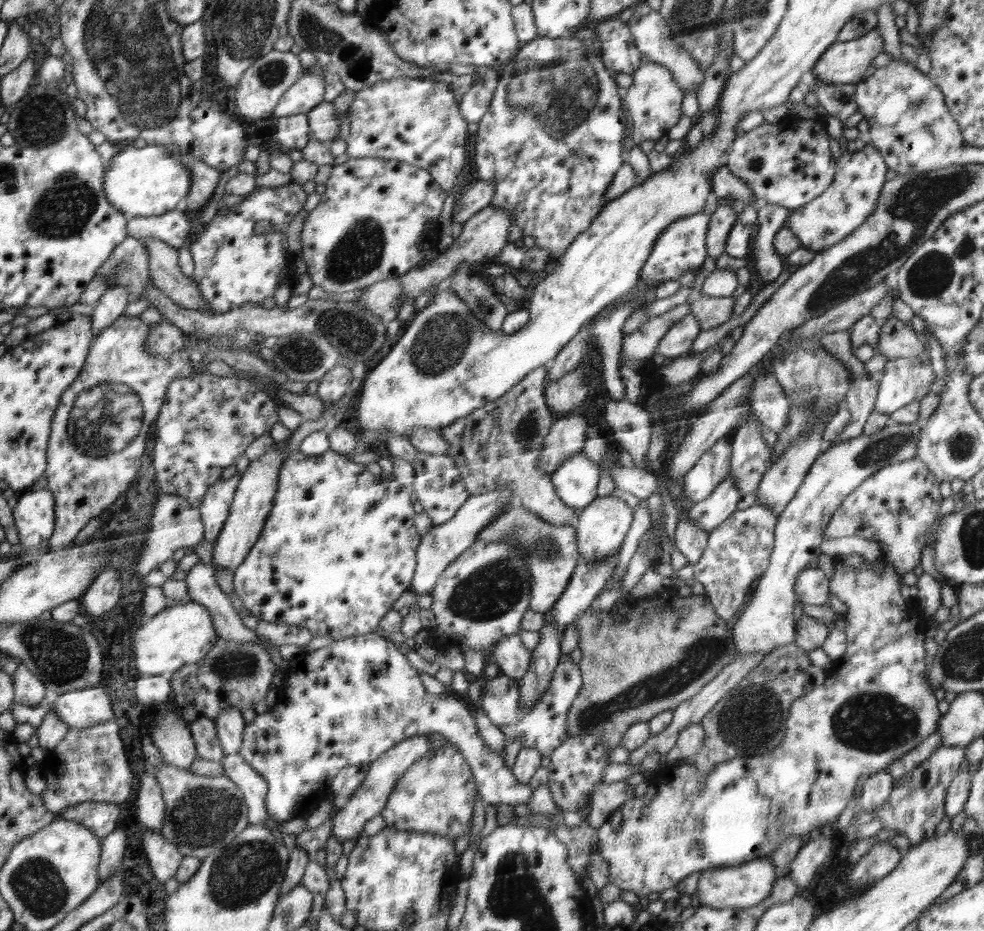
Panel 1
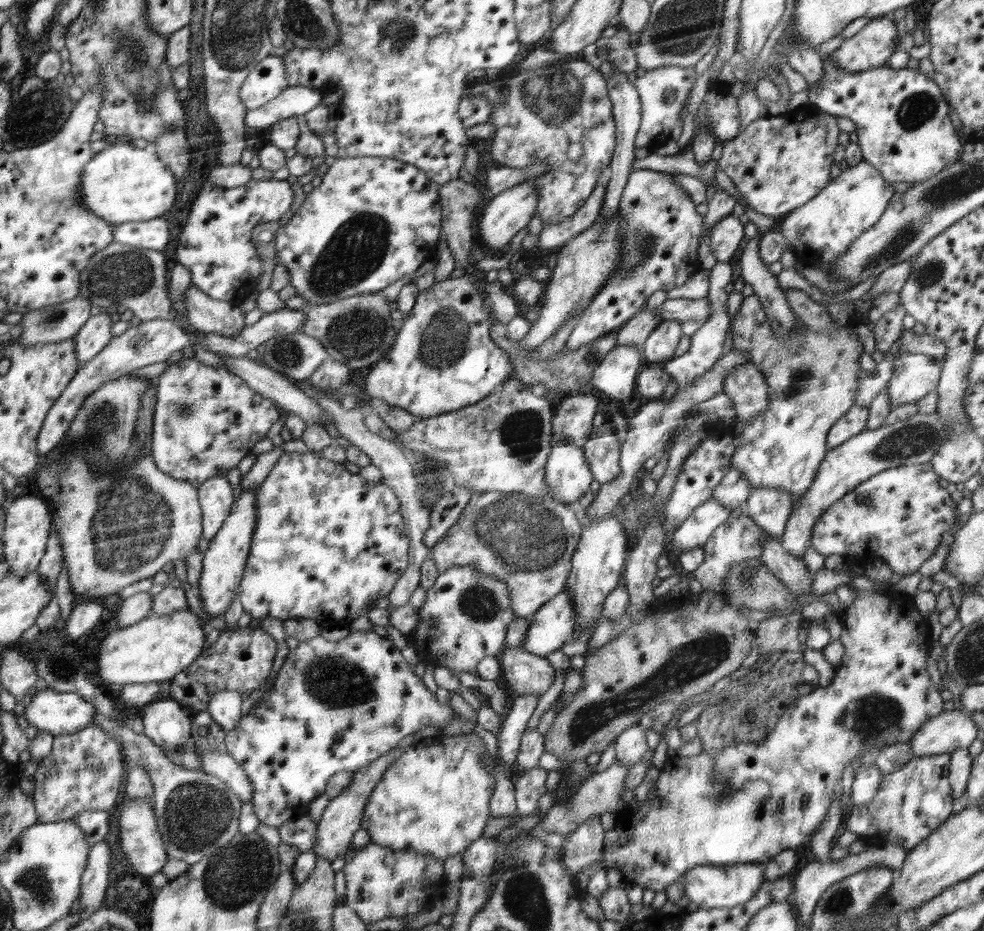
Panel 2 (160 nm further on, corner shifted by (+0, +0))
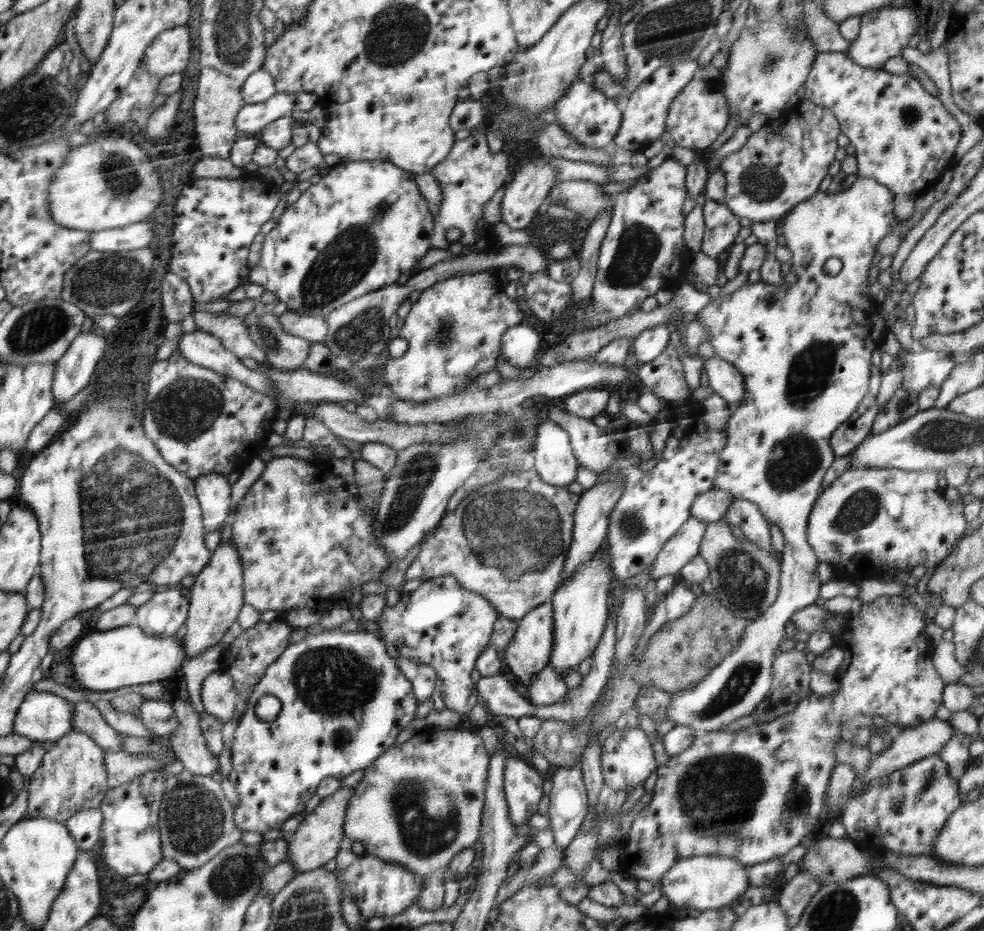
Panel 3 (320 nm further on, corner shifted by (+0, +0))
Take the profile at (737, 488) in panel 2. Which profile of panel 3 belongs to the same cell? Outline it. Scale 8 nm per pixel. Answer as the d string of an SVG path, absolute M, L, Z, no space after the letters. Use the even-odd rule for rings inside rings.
M711 489L694 500L691 516L708 523L720 521L730 508L732 500L734 495L724 490Z

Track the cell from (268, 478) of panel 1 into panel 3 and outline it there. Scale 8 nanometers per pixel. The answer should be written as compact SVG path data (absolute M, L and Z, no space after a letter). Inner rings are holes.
M226 535L216 547L213 558L210 558L210 561L206 563L205 569L195 577L195 583L190 587L190 597L192 598L192 604L190 605L189 620L186 621L186 630L183 634L186 661L202 654L210 646L216 646L222 640L222 636L226 634L226 630L232 626L232 622L236 620L236 616L240 614L240 609L245 604L244 568L242 567L241 556L238 555L238 550L233 545L229 535Z

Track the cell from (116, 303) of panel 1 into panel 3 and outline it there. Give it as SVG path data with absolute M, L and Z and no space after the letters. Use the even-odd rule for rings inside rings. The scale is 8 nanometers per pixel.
M91 329L73 341L69 346L68 352L57 361L56 376L53 378L53 397L54 402L60 404L72 400L82 388L86 388L94 380L94 370L96 364L100 362L102 355L110 347L105 341L105 332Z

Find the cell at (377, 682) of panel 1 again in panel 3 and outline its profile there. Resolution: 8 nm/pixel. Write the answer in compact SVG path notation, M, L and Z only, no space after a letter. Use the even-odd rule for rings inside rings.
M332 629L316 635L306 633L306 636L299 642L290 643L289 648L265 670L265 676L258 681L256 688L249 694L246 712L240 717L239 727L234 733L234 743L231 748L232 770L229 773L229 780L236 787L240 800L236 812L233 814L233 822L236 822L237 829L263 834L274 828L280 828L288 818L292 818L294 814L300 814L304 810L306 802L310 800L312 794L316 793L316 786L320 785L322 781L328 780L330 777L343 778L356 770L362 770L372 765L378 757L385 753L386 749L393 745L400 730L414 720L414 712L416 712L416 698L414 698L412 686L410 686L410 680L406 676L402 676L402 672L396 666L396 661L388 655L385 641L380 636L366 630L342 632ZM266 694L273 694L282 703L282 710L274 721L264 721L255 713L255 707L260 698Z

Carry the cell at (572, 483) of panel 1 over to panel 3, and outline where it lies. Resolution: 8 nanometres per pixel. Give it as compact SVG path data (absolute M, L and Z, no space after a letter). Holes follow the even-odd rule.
M540 423L534 438L532 466L546 484L568 488L576 482L580 464L570 445L569 435L556 423Z

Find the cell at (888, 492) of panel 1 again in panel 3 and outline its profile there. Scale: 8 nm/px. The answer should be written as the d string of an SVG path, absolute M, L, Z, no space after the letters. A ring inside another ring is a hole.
M856 468L856 470L846 470L844 474L840 474L824 492L819 494L819 498L814 504L808 519L807 541L812 547L812 550L814 550L818 561L831 565L836 574L836 578L847 580L849 583L854 583L861 579L872 579L877 574L886 573L886 571L890 571L894 567L905 572L912 571L912 569L918 566L924 566L927 570L935 569L944 558L949 556L954 542L964 534L967 524L967 520L963 515L964 505L962 502L952 503L945 499L944 492L938 485L938 478L940 476L942 474L931 469L906 471L896 468L860 468L860 470Z

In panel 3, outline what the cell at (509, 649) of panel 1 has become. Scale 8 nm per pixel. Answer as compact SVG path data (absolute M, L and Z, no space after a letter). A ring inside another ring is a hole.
M549 664L537 672L532 684L526 687L530 694L529 702L533 704L552 705L567 693L564 679L556 676L553 666Z

